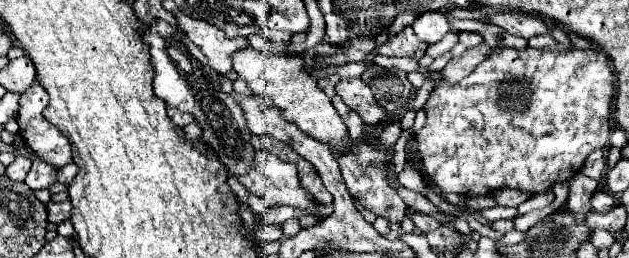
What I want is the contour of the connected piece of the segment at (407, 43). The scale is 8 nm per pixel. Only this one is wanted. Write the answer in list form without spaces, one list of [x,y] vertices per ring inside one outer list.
[[[400,33],[392,41],[382,45],[378,49],[378,53],[380,55],[390,55],[390,57],[412,57],[412,59],[420,61],[420,57],[424,57],[424,53],[426,53],[426,47],[428,45],[420,39],[416,39],[414,33],[410,33],[410,35]]]

